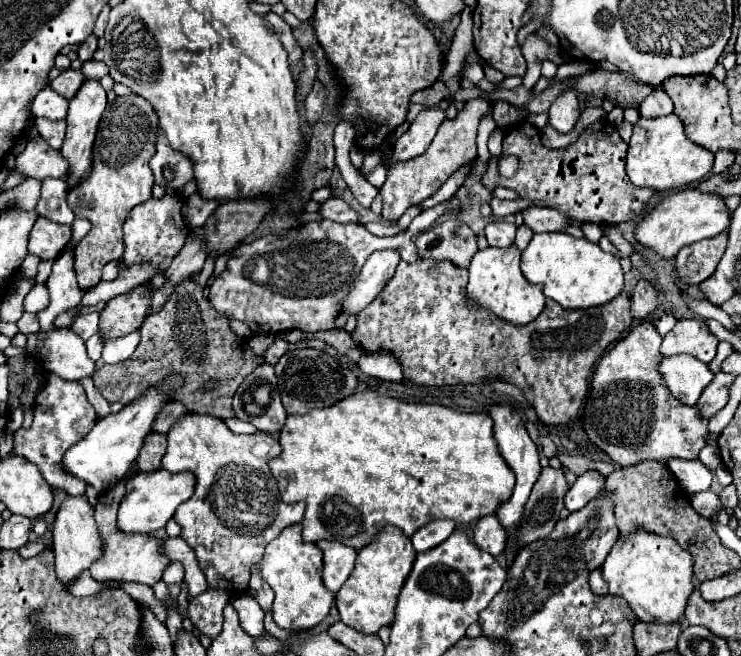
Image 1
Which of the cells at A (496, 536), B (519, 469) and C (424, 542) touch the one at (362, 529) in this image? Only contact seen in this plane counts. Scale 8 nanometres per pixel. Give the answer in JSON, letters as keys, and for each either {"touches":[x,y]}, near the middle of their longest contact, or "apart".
{"A":{"touches":[485,515]},"B":{"touches":[505,463]},"C":{"touches":[435,519]}}

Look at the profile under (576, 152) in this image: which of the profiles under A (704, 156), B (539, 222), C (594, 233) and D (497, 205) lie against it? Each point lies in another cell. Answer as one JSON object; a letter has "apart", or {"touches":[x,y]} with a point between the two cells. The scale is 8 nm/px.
{"A":{"touches":[629,178]},"B":{"touches":[559,211]},"C":{"touches":[594,223]},"D":{"touches":[535,202]}}

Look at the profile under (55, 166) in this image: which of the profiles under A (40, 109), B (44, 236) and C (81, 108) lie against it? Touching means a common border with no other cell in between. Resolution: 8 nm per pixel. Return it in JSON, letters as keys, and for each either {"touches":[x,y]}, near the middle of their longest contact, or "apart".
{"A":"apart","B":"apart","C":{"touches":[66,160]}}

